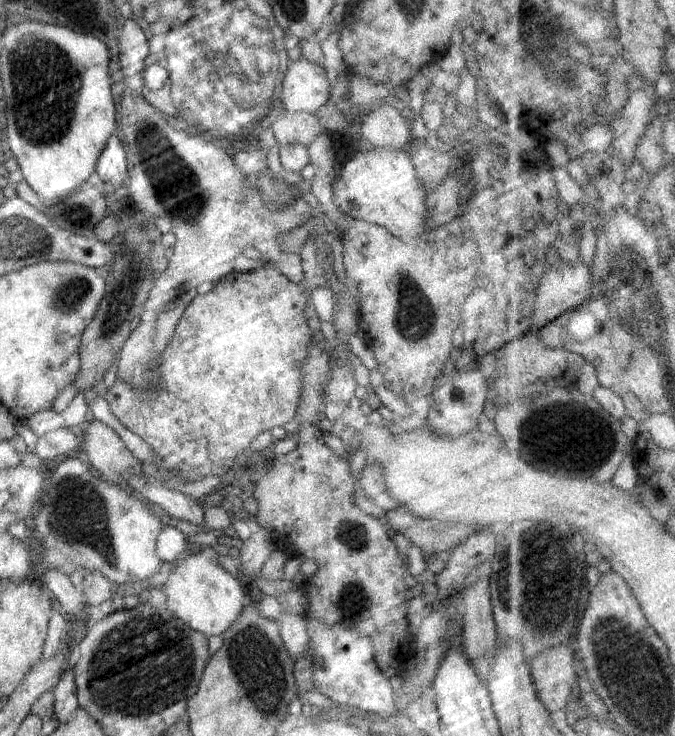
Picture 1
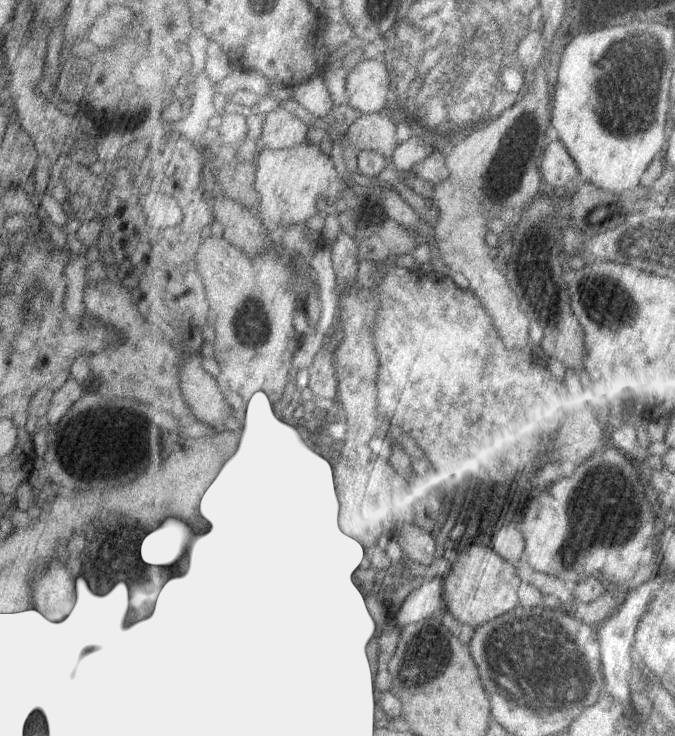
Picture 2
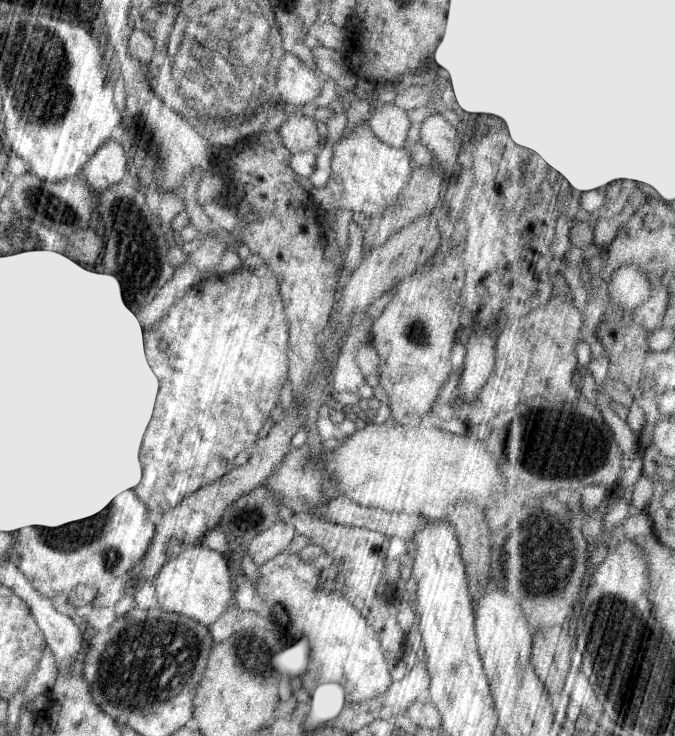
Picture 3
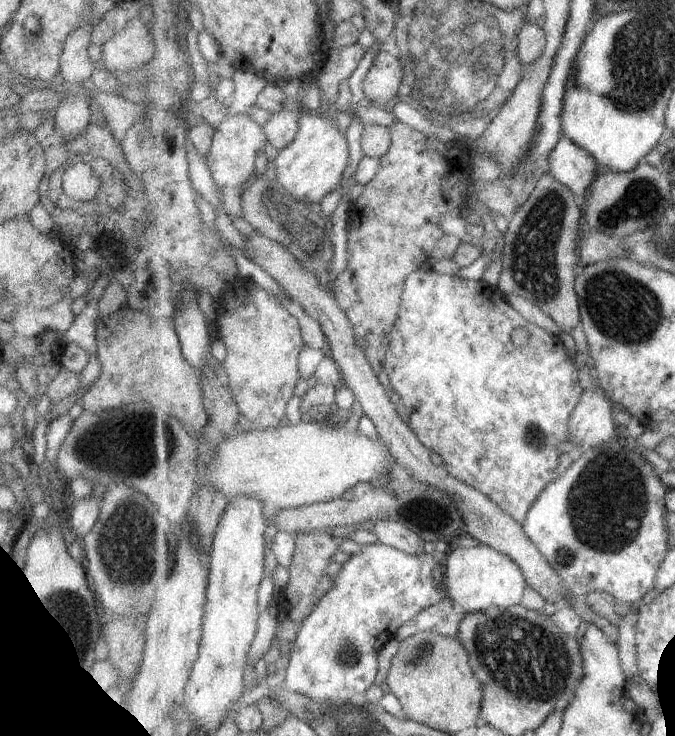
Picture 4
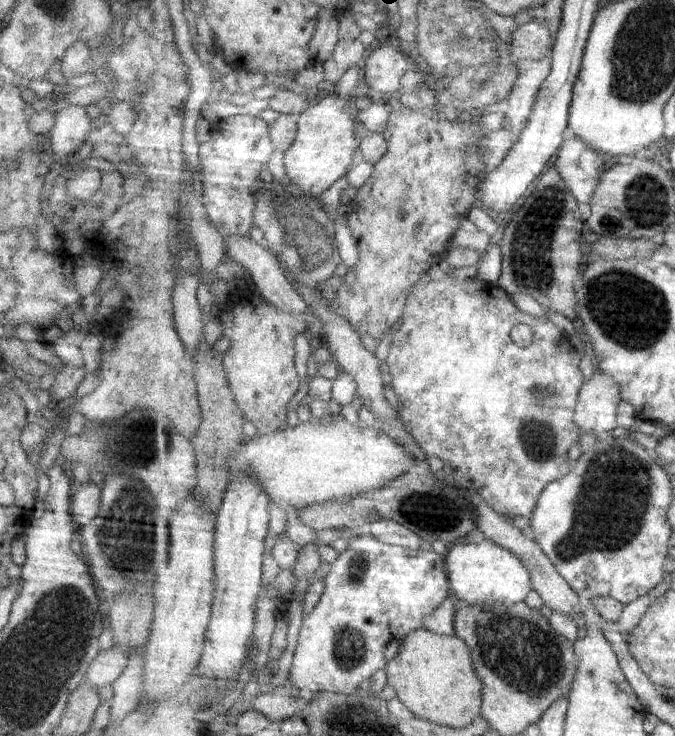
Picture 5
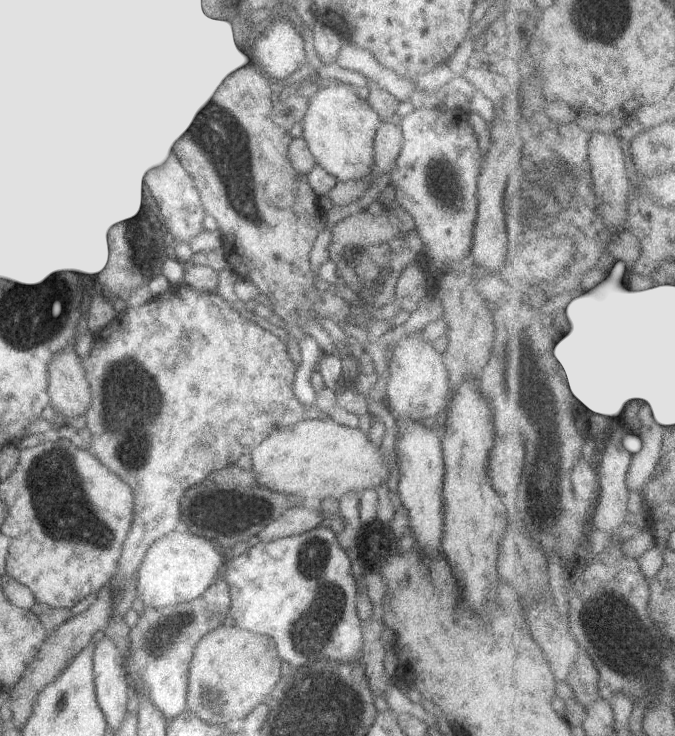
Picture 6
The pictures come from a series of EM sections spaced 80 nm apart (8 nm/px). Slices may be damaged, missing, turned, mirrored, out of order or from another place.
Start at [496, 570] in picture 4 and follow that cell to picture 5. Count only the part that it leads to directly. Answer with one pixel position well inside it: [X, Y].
[482, 574]

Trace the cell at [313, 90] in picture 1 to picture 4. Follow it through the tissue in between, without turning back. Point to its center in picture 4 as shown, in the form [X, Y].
[381, 86]

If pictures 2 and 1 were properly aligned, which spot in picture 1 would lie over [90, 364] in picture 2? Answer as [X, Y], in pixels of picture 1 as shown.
[578, 362]

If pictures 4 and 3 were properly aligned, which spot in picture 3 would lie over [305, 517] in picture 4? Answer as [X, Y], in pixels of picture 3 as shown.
[369, 517]

